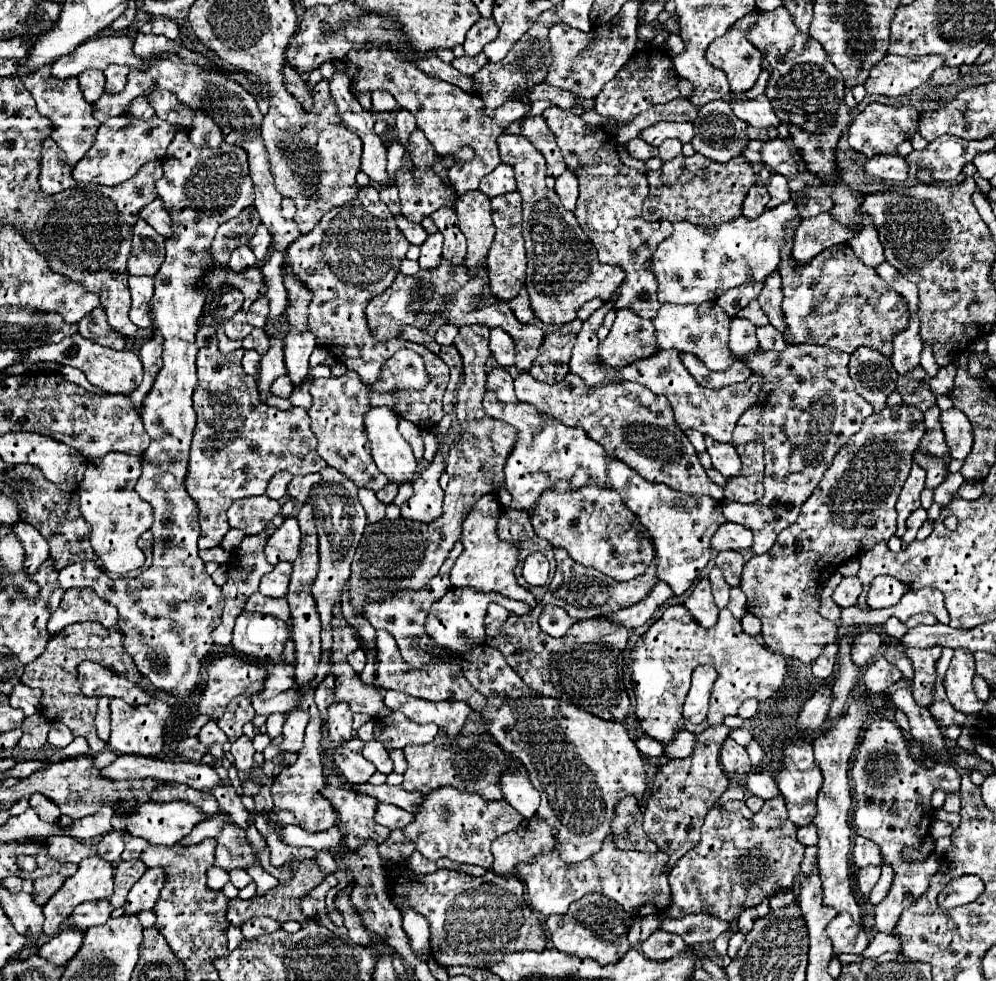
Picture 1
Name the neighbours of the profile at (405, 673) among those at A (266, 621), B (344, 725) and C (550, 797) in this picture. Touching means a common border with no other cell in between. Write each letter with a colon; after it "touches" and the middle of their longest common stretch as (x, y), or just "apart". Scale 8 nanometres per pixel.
A: apart
B: apart
C: touches (477, 690)

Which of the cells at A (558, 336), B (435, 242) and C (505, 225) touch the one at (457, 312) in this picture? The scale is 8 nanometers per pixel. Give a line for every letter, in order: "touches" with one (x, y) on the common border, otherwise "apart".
A: touches (537, 354)
B: touches (434, 266)
C: touches (490, 286)

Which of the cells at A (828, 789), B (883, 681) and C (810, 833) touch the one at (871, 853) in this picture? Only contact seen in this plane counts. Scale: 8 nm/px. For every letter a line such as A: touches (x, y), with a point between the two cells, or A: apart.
A: touches (849, 856)
B: apart
C: apart

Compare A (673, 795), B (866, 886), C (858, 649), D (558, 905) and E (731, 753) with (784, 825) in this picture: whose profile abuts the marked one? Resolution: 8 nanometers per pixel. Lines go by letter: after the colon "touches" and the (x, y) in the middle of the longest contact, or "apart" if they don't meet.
A: touches (699, 839)
B: apart
C: apart
D: touches (669, 892)
E: apart

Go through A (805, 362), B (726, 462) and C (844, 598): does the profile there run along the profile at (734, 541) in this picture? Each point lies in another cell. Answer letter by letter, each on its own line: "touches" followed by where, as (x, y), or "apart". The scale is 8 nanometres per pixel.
A: touches (746, 527)
B: apart
C: apart

